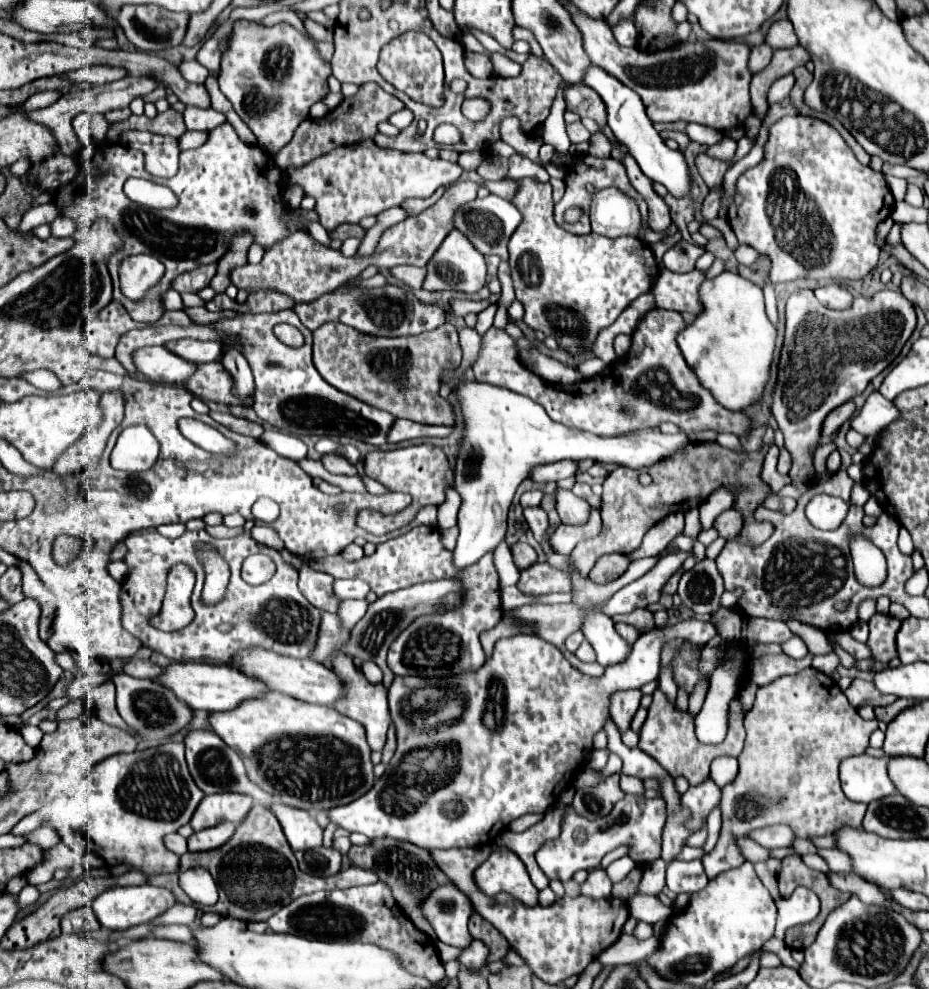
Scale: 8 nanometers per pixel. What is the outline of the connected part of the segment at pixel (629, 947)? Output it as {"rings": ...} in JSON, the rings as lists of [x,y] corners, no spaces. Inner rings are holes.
{"rings":[[[621,934],[619,940],[607,948],[597,960],[601,964],[613,964],[613,966],[621,966],[621,964],[629,964],[629,962],[643,962],[643,956],[649,956],[649,952],[653,954],[657,948],[657,938],[649,938],[649,940],[635,940],[629,934]]]}

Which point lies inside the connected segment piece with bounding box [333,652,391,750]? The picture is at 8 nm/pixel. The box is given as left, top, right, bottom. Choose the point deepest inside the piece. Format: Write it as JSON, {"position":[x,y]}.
{"position":[367,703]}

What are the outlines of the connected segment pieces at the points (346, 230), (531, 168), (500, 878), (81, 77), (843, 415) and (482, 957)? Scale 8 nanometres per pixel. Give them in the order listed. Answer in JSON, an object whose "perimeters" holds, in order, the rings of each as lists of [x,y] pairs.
{"perimeters":[[[[341,224],[341,226],[337,226],[335,232],[331,234],[331,238],[341,238],[341,240],[345,240],[345,238],[349,238],[349,236],[359,236],[359,238],[363,238],[363,236],[365,236],[365,230],[363,230],[361,226],[357,226],[357,224]]],[[[517,154],[515,156],[511,156],[509,158],[509,172],[507,172],[507,180],[521,180],[521,178],[534,178],[539,182],[548,182],[550,180],[550,176],[543,167],[540,167],[536,163],[531,160],[521,160],[521,158],[517,158]]],[[[493,846],[491,856],[475,870],[473,878],[477,888],[489,898],[507,892],[525,906],[539,904],[539,892],[531,884],[525,864],[511,850]]],[[[89,66],[75,72],[67,72],[69,82],[87,82],[87,84],[105,84],[127,76],[127,70],[123,66]]],[[[849,400],[849,402],[845,402],[843,406],[835,408],[835,410],[825,418],[825,424],[823,424],[823,436],[833,434],[843,422],[847,422],[847,420],[855,414],[855,410],[857,410],[857,406],[855,406],[853,400]]],[[[473,940],[471,946],[467,946],[467,948],[461,952],[459,962],[461,962],[463,968],[481,970],[481,968],[485,968],[487,958],[489,958],[489,948],[487,948],[481,940]]]]}

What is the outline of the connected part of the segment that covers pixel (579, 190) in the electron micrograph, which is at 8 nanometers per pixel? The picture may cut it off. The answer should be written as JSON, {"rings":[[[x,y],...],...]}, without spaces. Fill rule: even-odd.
{"rings":[[[585,154],[585,156],[575,158],[575,162],[571,164],[571,170],[569,170],[567,176],[565,176],[565,186],[567,186],[567,190],[565,190],[563,199],[554,205],[554,219],[559,222],[561,228],[565,228],[565,230],[571,232],[571,234],[589,234],[589,232],[591,232],[589,214],[587,214],[587,206],[589,206],[589,192],[587,192],[587,188],[585,188],[587,184],[593,184],[597,190],[615,186],[615,188],[623,190],[625,194],[629,194],[631,198],[635,198],[635,200],[639,202],[639,208],[641,208],[641,214],[643,214],[643,222],[645,222],[645,226],[647,226],[647,206],[645,206],[645,200],[641,198],[641,194],[637,194],[637,190],[633,190],[633,186],[629,186],[629,178],[627,178],[625,166],[623,166],[621,162],[617,162],[617,160],[613,160],[613,158],[597,158],[597,156]],[[575,206],[581,208],[579,224],[567,224],[563,216],[565,216],[565,212],[567,212],[569,208],[575,208]]]}

